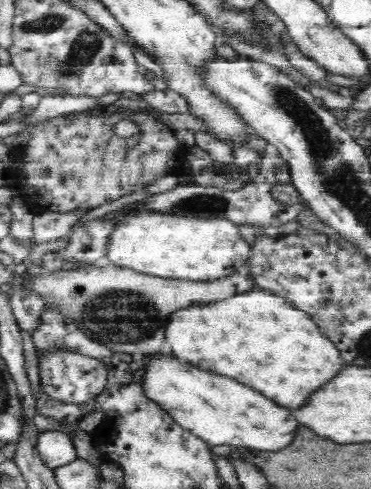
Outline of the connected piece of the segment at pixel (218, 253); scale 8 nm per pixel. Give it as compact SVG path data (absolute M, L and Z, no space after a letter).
M162 214L128 216L122 222L122 228L114 232L109 249L108 256L100 260L98 266L111 263L147 275L193 283L209 283L240 275L253 252L240 228L230 220L199 220Z

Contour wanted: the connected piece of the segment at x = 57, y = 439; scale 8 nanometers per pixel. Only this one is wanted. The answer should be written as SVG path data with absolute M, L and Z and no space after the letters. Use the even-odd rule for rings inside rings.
M57 430L44 431L39 436L37 449L47 468L54 470L79 458L70 437Z

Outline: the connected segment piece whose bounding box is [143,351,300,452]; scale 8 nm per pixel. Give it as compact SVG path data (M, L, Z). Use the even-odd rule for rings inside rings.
M168 351L152 355L143 370L146 371L146 383L143 384L146 394L161 404L178 424L210 446L228 444L231 447L278 452L294 440L296 430L300 428L292 410L278 406L276 401L259 390L248 388L228 376L202 372Z

